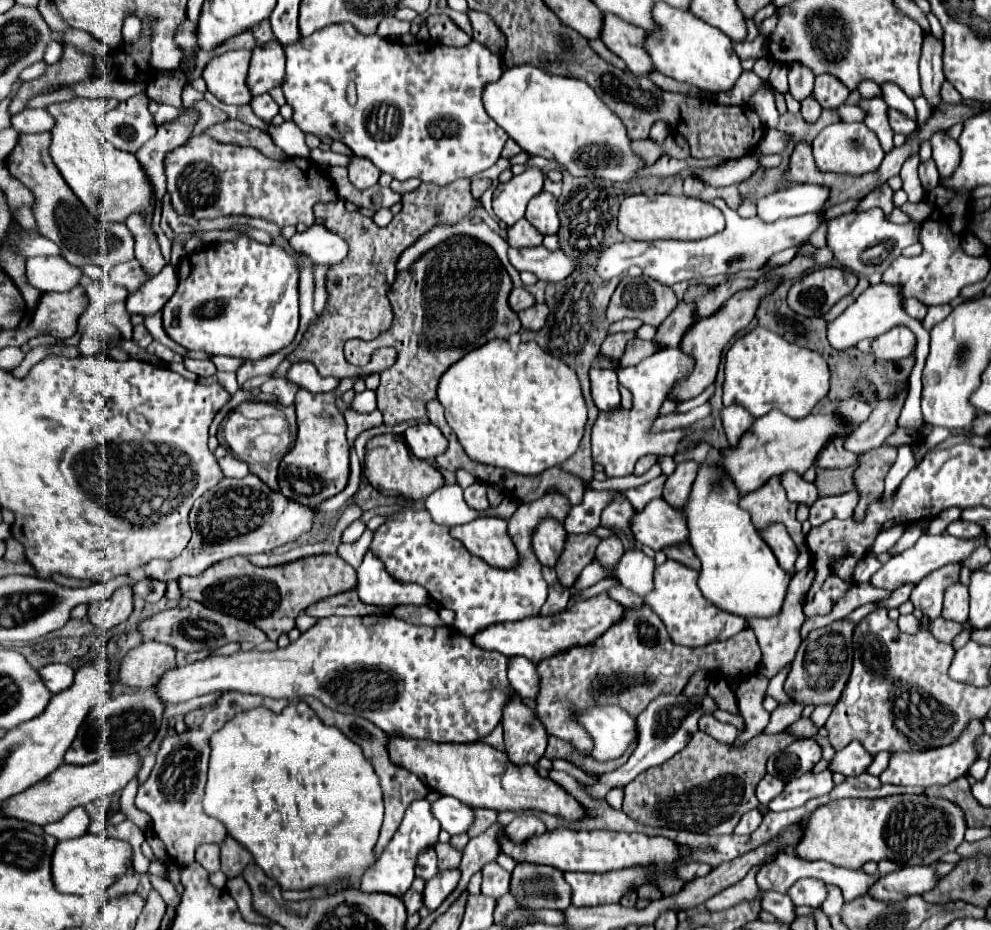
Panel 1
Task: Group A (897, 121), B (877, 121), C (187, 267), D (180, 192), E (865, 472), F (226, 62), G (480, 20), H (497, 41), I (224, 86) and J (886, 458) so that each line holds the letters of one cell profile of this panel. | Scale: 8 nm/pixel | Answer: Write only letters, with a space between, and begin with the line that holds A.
A
B
C
D
E J
F I
G H

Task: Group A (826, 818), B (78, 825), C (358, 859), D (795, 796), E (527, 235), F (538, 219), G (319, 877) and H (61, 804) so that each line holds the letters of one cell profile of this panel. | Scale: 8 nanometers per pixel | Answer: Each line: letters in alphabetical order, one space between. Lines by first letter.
A
B
C G
D
E
F
H

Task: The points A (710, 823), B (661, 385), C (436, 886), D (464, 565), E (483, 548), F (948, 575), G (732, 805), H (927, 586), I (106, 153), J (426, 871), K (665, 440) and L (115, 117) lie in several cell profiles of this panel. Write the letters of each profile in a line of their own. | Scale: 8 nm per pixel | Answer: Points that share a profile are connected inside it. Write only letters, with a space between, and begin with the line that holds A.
A G
B K
C
D
E
F H
I
J
L

